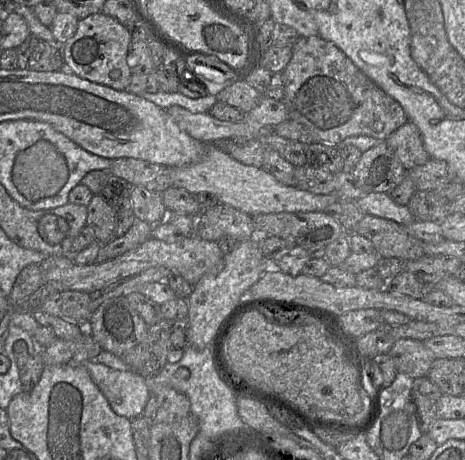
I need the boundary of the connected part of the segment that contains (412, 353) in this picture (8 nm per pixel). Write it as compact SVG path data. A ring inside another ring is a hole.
M410 338L396 340L388 354L393 359L397 372L413 379L425 377L435 360L423 341Z

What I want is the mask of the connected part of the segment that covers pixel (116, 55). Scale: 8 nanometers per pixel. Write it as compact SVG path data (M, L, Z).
M103 12L80 19L77 31L63 46L66 69L83 79L124 91L132 75L129 66L131 40L130 30Z

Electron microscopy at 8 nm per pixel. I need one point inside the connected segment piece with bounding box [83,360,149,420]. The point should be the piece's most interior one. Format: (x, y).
(126, 392)

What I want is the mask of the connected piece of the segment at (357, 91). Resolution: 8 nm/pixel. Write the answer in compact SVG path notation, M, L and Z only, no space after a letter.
M318 35L299 37L292 46L292 57L281 73L284 85L282 102L287 108L289 119L307 127L317 142L341 144L345 138L358 135L383 141L409 121L396 100L369 79L333 42Z

